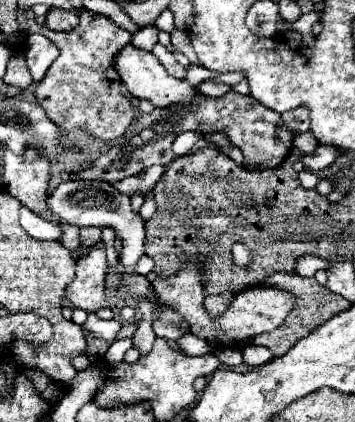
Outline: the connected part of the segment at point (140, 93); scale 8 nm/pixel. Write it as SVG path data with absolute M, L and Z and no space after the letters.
M126 45L120 51L120 55L116 57L116 71L120 73L122 83L128 87L132 97L146 99L158 109L166 109L170 105L192 105L192 103L196 103L196 97L200 95L198 87L192 87L184 79L176 79L176 77L168 75L168 71L164 71L160 61L156 61L156 57L152 53L134 49L132 45Z

